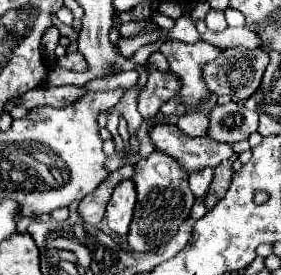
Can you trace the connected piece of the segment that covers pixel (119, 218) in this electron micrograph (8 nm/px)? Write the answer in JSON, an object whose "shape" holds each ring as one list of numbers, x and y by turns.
{"shape":[[130,180,120,182,112,196,110,202,106,206,106,220,108,220,108,228,118,234,118,236,126,236,128,234,128,224,132,220,132,212,134,212,134,204,136,204,136,190,134,184]]}

